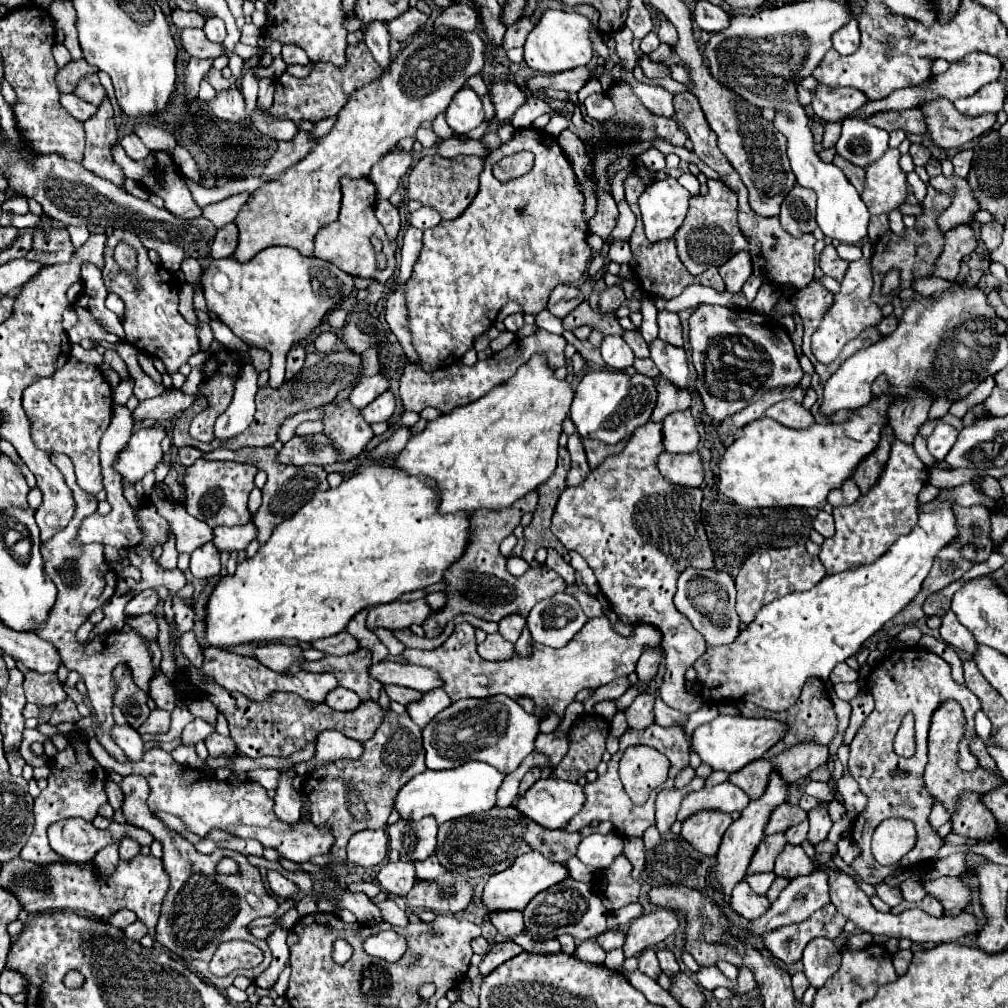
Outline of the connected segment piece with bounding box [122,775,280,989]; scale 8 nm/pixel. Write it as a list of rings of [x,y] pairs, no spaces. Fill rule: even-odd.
[[[142,775],[124,777],[122,791],[124,791],[122,813],[124,813],[126,821],[146,829],[148,833],[152,833],[152,837],[156,841],[160,841],[162,847],[164,847],[162,863],[164,863],[164,869],[170,877],[170,889],[166,893],[164,905],[162,905],[162,913],[160,913],[160,921],[156,925],[154,939],[162,947],[166,947],[168,951],[178,955],[192,969],[196,969],[202,977],[206,977],[216,989],[230,987],[234,977],[236,977],[236,973],[232,973],[224,979],[218,979],[208,971],[208,961],[214,955],[216,947],[222,941],[232,941],[232,939],[242,939],[242,941],[254,943],[264,953],[264,961],[258,967],[258,975],[260,975],[270,965],[272,955],[270,955],[270,949],[268,949],[266,941],[254,939],[250,935],[248,923],[256,917],[272,915],[280,907],[278,899],[266,891],[266,887],[260,879],[260,871],[254,865],[250,865],[248,859],[242,853],[236,853],[236,851],[230,851],[230,849],[216,849],[210,855],[202,855],[200,851],[196,851],[196,847],[188,839],[178,835],[176,831],[168,829],[156,815],[152,815],[152,811],[146,805],[148,783]],[[224,855],[230,855],[232,859],[238,861],[240,877],[226,877],[226,875],[216,873],[216,863]],[[190,861],[194,863],[192,871],[190,871]]]

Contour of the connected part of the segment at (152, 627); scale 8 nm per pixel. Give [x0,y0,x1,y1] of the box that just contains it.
[124,615,158,639]

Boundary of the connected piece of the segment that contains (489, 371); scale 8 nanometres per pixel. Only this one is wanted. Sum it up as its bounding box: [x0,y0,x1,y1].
[400,329,566,413]

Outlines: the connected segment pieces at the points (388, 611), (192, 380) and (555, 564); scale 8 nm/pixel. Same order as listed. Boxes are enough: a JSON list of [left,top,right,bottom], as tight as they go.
[[366,599,430,631],[181,368,204,395],[546,549,574,583]]

